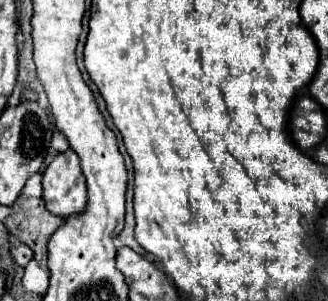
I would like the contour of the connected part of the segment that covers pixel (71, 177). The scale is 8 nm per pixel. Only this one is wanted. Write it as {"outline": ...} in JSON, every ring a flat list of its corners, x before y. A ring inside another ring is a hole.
{"outline":[[74,150,58,154,42,176,44,204,56,216,68,218,84,212,88,202,86,178,80,170,80,160]]}

